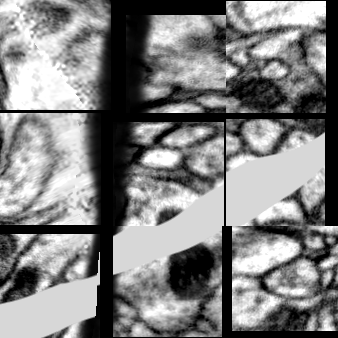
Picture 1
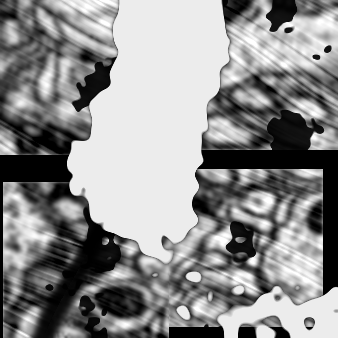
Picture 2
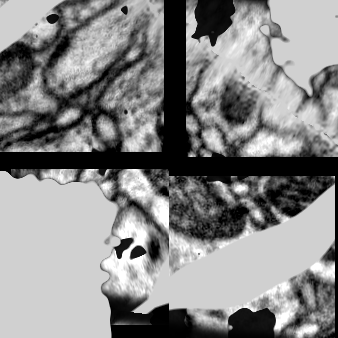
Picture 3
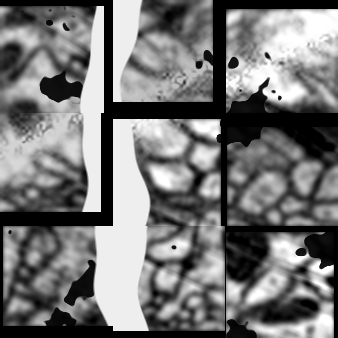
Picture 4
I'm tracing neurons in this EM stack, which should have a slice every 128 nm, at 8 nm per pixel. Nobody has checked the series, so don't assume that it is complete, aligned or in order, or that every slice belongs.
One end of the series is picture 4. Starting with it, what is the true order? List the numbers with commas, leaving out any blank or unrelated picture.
4, 1, 3, 2

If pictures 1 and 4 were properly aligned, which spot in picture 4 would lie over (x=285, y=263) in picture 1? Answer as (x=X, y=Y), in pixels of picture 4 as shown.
(x=307, y=265)

